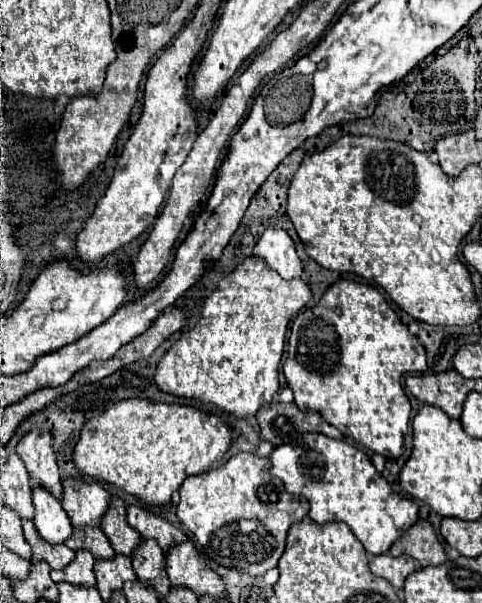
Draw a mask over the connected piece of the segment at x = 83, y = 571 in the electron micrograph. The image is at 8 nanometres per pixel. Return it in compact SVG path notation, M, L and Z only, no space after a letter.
M77 552L75 560L63 570L51 570L53 582L69 582L73 586L95 586L95 558L89 552Z

